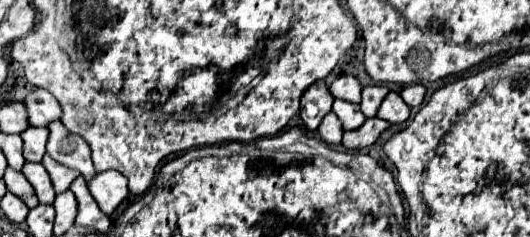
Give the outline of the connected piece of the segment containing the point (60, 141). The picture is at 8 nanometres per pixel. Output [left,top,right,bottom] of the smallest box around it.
[47,121,95,181]

